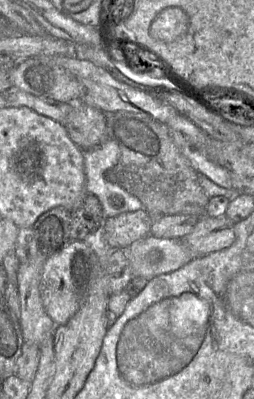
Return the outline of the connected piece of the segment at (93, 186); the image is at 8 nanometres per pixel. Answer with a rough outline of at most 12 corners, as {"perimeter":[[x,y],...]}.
{"perimeter":[[107,139],[83,150],[86,191],[107,218],[145,210],[117,183],[120,156]]}

